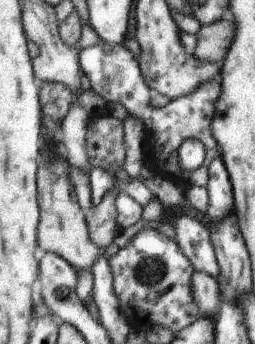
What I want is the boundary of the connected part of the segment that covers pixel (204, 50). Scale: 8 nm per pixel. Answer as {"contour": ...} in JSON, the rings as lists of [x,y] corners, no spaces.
{"contour":[[[221,19],[215,25],[203,25],[195,33],[197,45],[191,57],[195,57],[201,63],[217,65],[223,59],[231,37],[233,37],[233,25],[229,19]]]}

